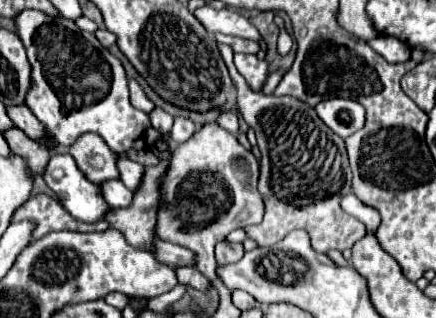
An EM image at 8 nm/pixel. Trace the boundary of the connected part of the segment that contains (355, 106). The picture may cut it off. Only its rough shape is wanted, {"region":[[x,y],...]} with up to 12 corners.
{"region":[[327,99],[315,107],[321,121],[347,139],[365,125],[357,101]]}

